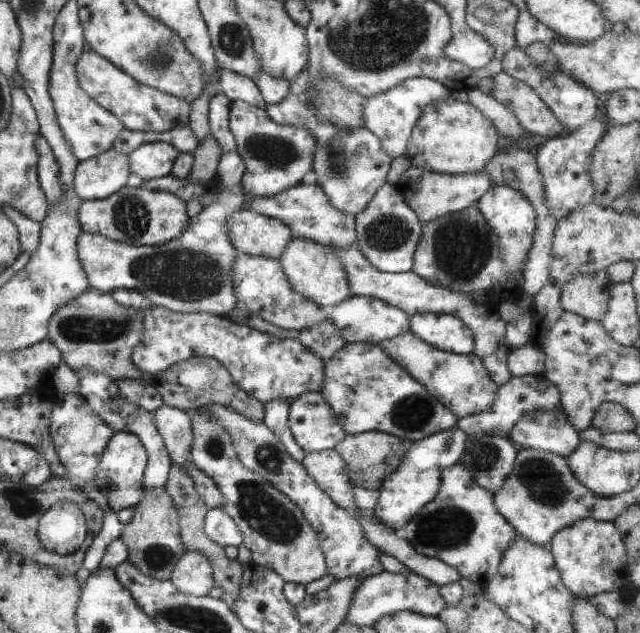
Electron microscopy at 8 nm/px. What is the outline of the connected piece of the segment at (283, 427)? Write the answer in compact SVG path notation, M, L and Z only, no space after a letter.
M278 398L264 404L264 423L277 435L286 446L286 451L297 462L302 462L304 450L297 444L289 428L289 411L291 398Z

